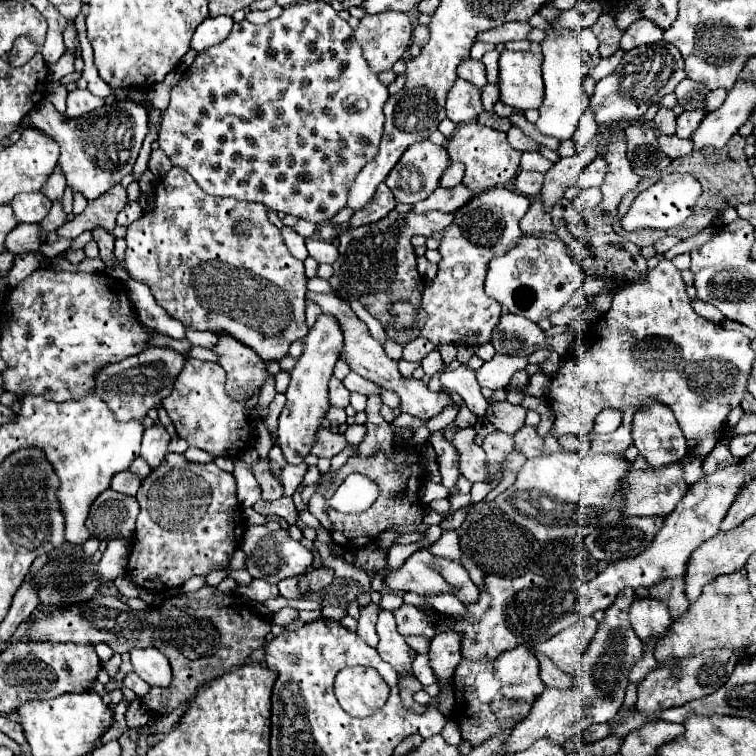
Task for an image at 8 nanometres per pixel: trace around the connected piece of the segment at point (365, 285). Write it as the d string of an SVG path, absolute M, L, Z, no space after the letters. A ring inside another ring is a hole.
M391 210L391 212L389 212L389 216L385 216L385 218L383 218L383 220L379 220L379 222L373 222L373 224L367 224L367 226L361 226L361 228L355 228L355 230L347 230L347 232L343 232L343 234L341 234L341 236L339 236L339 238L337 238L337 248L339 248L339 258L337 258L337 262L335 262L335 264L333 264L333 270L335 270L335 274L333 274L333 276L331 276L331 280L329 280L329 282L331 282L331 286L333 286L333 290L335 290L335 292L337 292L337 296L339 296L339 298L343 298L343 300L361 300L361 302L363 302L363 304L365 304L365 306L367 306L367 310L369 310L369 312L371 312L371 316L375 316L375 318L377 318L377 320L379 320L379 322L381 322L381 324L383 324L383 328L385 328L385 332L386 332L386 334L387 334L387 335L388 335L388 337L389 337L389 338L393 338L393 340L395 340L395 342L397 342L397 343L398 343L398 344L400 344L400 345L401 345L401 346L403 346L403 344L406 344L406 343L407 343L407 342L409 342L409 340L413 340L413 339L415 339L415 338L418 338L418 337L420 337L420 336L421 336L421 332L420 332L420 329L421 329L421 328L422 328L422 327L423 327L423 326L424 326L424 324L425 324L425 320L427 320L427 313L426 313L426 312L423 312L423 311L422 311L422 310L421 310L421 309L420 309L420 311L419 311L419 302L421 302L421 294L423 294L423 286L425 286L425 282L423 282L423 278L421 278L421 276L419 276L419 274L417 274L417 268L415 268L415 252L413 252L413 244L411 244L411 238L413 238L413 236L417 236L417 234L423 234L423 232L441 232L441 230L443 230L443 228L445 228L445 226L447 226L447 224L451 224L451 220L453 220L453 214L443 214L443 212L427 212L427 214L413 214L413 212L407 212L407 214L399 214L399 212L395 212L395 210ZM399 300L403 300L403 302L411 302L411 304L413 304L413 306L415 306L415 310L418 310L418 311L419 311L419 312L418 312L418 317L417 317L417 320L416 320L416 322L415 322L415 326L413 326L413 328L411 328L411 329L407 329L407 330L403 330L403 329L401 329L401 330L399 330L399 329L397 329L397 326L395 326L395 322L393 322L393 314L391 314L391 310L393 310L393 304L395 304L395 302L399 302Z

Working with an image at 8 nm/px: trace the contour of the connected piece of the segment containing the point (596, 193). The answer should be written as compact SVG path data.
M587 188L581 190L579 196L573 200L577 210L585 210L585 208L595 208L601 202L601 190L599 188Z

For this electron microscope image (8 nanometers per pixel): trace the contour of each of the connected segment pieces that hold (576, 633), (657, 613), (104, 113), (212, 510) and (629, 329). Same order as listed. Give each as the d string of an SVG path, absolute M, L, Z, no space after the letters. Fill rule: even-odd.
M581 618L581 622L561 630L553 638L545 640L543 644L537 644L535 650L547 654L559 670L573 674L575 664L581 660L581 656L583 656L585 648L589 646L595 632L597 632L597 620Z
M649 596L633 600L631 610L629 610L629 620L633 624L635 634L641 638L641 642L649 638L661 638L673 622L669 618L669 610L665 610L661 602Z
M43 100L27 114L23 124L37 126L61 146L61 160L57 166L61 166L67 178L67 186L71 186L73 192L79 190L87 200L105 194L115 184L119 184L123 176L131 174L149 130L147 110L131 100L117 100L111 106L105 104L95 112L67 120L55 110L49 100Z
M167 454L165 462L143 480L135 498L141 512L127 574L139 588L173 590L195 574L207 576L211 570L221 570L241 544L245 520L235 494L235 478L213 462L193 464L181 454Z
M663 258L655 268L647 272L647 278L643 284L635 284L631 288L619 290L613 296L613 304L609 312L595 322L593 342L579 346L577 352L569 352L563 358L565 362L551 377L551 392L547 396L547 402L555 414L555 424L551 434L555 438L563 434L589 436L593 452L623 454L633 444L631 420L635 414L635 406L639 404L637 400L645 396L657 398L659 402L667 404L673 410L685 434L689 452L677 464L681 464L683 468L685 482L695 484L705 476L703 472L705 456L715 448L719 438L723 438L725 434L725 422L729 412L741 404L743 392L747 390L747 376L751 372L753 358L755 358L755 352L751 350L749 338L743 332L727 330L721 324L715 324L693 310L691 300L687 298L687 292L685 292L685 282L681 278L681 272ZM603 408L621 410L623 422L611 434L593 434L595 416Z

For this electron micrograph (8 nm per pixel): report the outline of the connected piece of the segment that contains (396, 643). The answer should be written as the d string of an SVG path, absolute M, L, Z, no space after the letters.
M389 610L379 612L377 634L379 634L379 644L377 644L379 656L393 666L393 670L399 674L399 678L405 674L413 676L411 664L413 664L417 652L413 648L409 648L409 644L405 642L405 636L401 636L397 632L395 618Z

